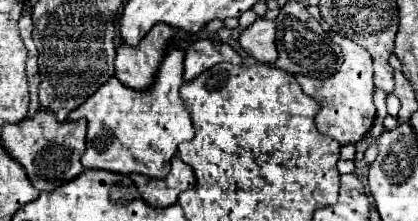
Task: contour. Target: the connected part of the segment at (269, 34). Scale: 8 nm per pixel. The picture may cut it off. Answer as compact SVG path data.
M258 18L252 26L248 26L240 36L240 46L258 62L274 64L278 58L276 50L276 22Z

